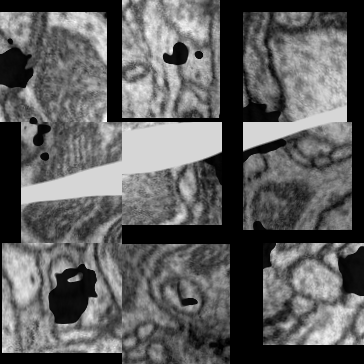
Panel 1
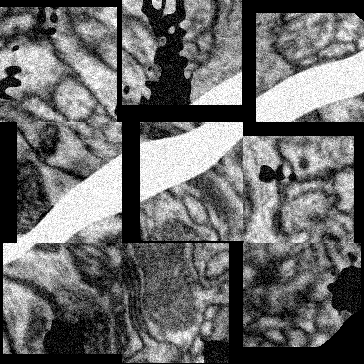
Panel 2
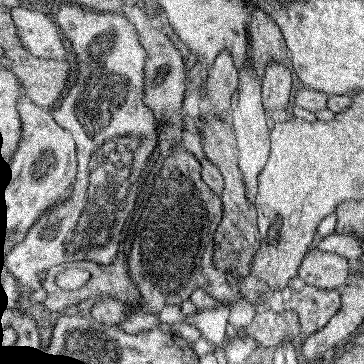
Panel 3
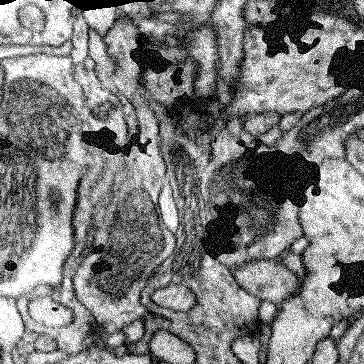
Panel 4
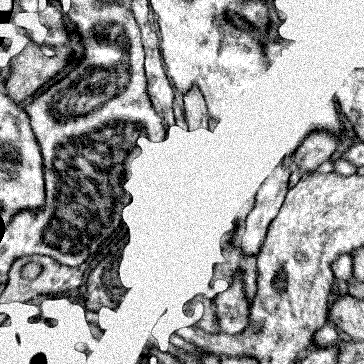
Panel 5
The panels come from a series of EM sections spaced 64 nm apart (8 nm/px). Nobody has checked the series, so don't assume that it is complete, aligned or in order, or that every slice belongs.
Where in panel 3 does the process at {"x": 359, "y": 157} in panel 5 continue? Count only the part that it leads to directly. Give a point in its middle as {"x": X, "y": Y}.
{"x": 310, "y": 101}

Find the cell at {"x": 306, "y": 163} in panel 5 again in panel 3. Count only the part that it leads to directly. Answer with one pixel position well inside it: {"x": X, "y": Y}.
{"x": 277, "y": 83}

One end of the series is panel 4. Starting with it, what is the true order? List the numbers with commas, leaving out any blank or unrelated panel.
4, 1, 2, 3, 5

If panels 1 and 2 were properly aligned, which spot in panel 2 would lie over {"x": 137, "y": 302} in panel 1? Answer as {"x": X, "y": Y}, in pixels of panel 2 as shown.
{"x": 191, "y": 307}

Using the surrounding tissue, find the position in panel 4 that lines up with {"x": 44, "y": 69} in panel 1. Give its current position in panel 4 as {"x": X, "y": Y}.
{"x": 17, "y": 110}

